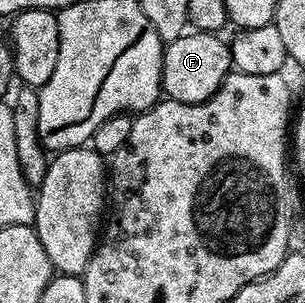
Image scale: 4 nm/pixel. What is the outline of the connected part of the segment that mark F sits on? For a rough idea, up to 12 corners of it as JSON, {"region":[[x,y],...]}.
{"region":[[192,30],[164,46],[161,91],[182,103],[217,93],[228,40]]}

